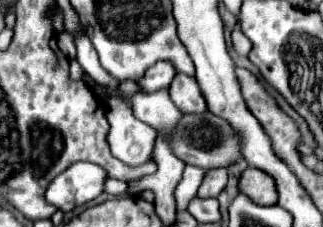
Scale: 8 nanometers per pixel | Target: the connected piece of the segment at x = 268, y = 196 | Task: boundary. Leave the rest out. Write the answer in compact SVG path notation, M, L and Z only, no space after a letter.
M246 168L238 180L238 192L244 192L252 202L262 206L276 204L276 184L266 172L258 172L256 168Z

